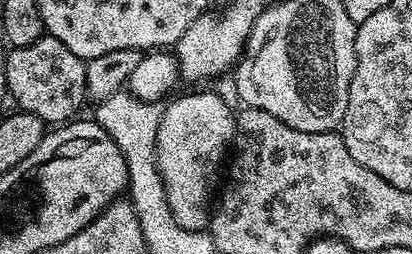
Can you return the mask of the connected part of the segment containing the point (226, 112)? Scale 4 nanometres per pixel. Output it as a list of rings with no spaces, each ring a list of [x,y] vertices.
[[[214,91],[187,93],[163,109],[163,118],[157,127],[155,158],[169,211],[173,211],[173,219],[189,231],[204,231],[211,224],[213,198],[221,181],[225,158],[235,139],[236,116],[233,106]]]

